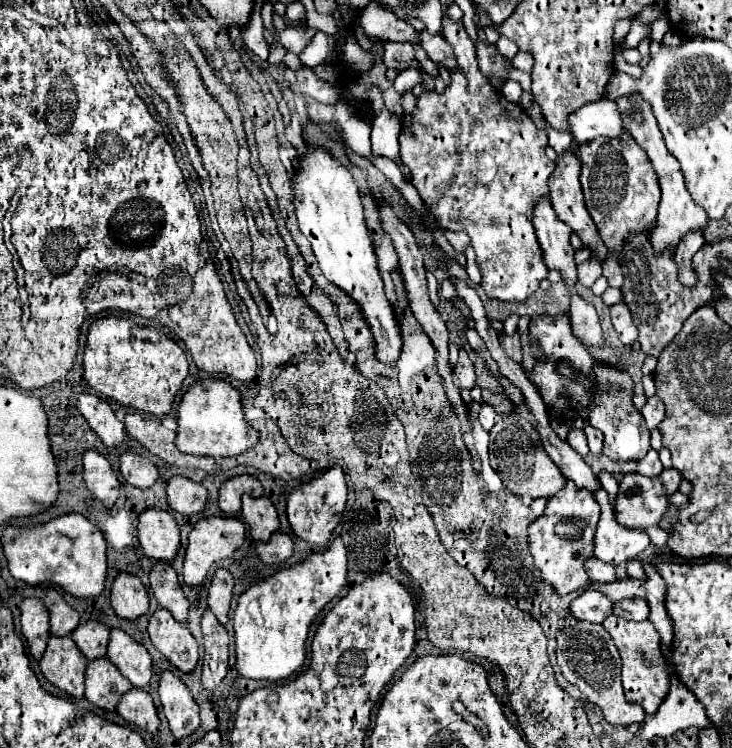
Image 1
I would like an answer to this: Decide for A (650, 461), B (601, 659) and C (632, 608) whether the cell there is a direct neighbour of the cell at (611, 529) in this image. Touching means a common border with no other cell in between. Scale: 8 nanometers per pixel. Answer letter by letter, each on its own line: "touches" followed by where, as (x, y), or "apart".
A: apart
B: apart
C: apart

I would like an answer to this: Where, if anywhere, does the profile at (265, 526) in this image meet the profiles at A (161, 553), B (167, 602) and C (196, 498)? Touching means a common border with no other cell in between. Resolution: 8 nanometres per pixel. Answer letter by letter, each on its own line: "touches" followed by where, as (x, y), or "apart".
A: apart
B: apart
C: apart

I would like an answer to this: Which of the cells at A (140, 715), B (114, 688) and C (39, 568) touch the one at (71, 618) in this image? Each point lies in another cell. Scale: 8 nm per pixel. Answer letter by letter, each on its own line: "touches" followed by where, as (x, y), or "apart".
A: apart
B: apart
C: touches (52, 584)

